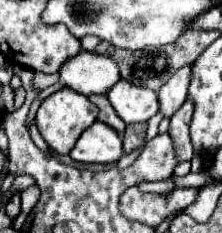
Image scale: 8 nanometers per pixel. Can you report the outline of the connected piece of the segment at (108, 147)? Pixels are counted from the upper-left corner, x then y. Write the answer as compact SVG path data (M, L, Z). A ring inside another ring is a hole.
M95 121L83 131L69 155L81 163L117 163L123 155L123 144L113 127Z

